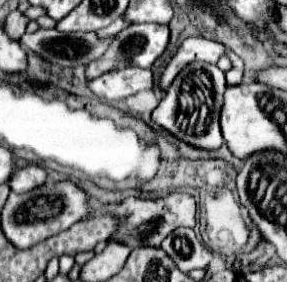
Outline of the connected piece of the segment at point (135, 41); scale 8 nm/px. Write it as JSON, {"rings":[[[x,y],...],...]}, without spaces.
{"rings":[[[133,24],[117,34],[107,54],[93,60],[87,66],[87,78],[101,76],[109,70],[119,70],[127,66],[151,68],[153,62],[163,54],[169,44],[167,24]]]}

